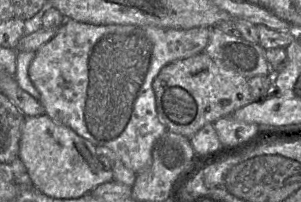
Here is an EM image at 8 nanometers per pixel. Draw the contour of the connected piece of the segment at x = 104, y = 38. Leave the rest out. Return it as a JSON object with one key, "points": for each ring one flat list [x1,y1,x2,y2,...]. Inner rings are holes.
{"points":[[66,19,55,36,41,46,29,67,29,76,40,94,45,115,75,131,95,147,112,150,135,174,152,161,155,142,168,130,160,121,155,103,153,81,167,64,204,51,210,29,161,28,139,25,93,25]]}

